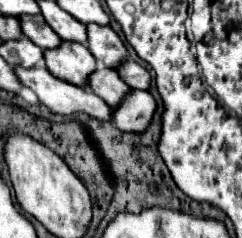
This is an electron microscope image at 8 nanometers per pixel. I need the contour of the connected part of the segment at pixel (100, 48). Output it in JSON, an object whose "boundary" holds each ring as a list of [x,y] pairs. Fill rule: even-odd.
{"boundary":[[[88,24],[88,50],[112,70],[116,70],[128,54],[120,36],[110,26],[98,24]]]}

